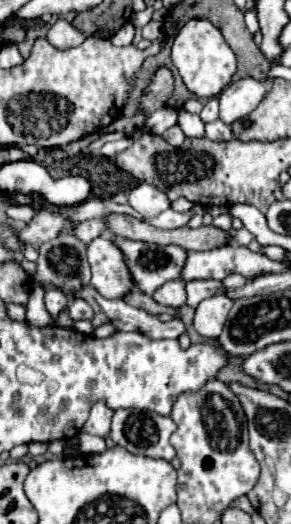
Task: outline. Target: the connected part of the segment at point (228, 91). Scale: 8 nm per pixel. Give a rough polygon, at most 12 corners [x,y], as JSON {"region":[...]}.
{"region":[[256,78],[232,80],[220,94],[220,120],[232,124],[268,94]]}

